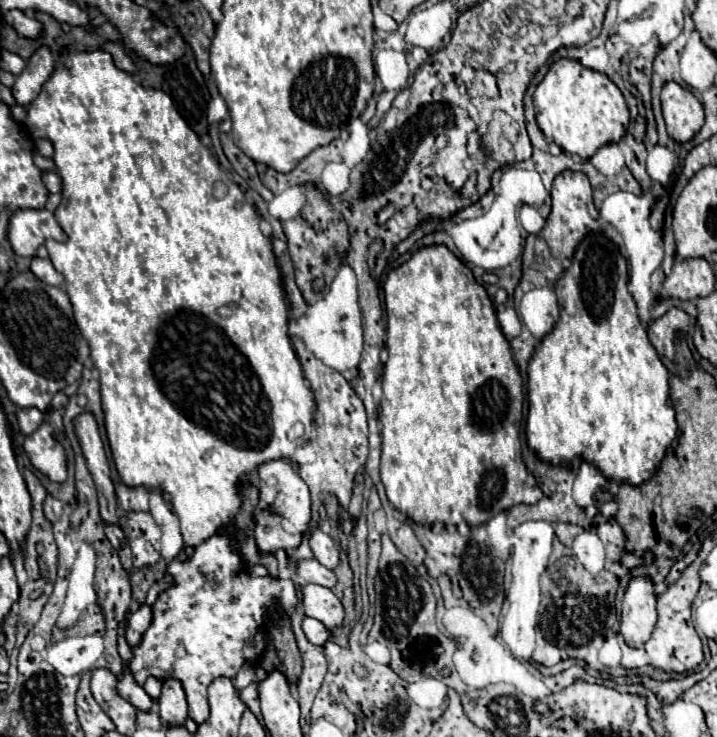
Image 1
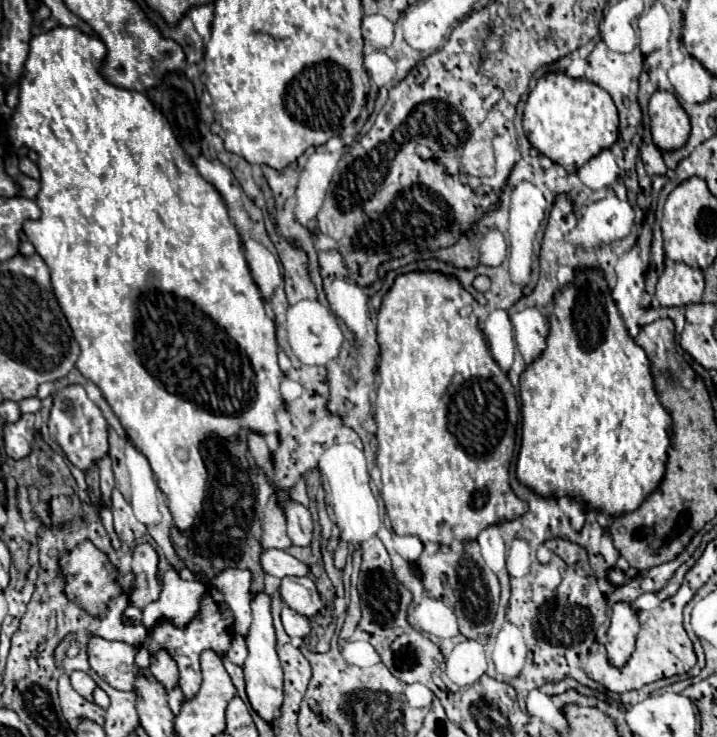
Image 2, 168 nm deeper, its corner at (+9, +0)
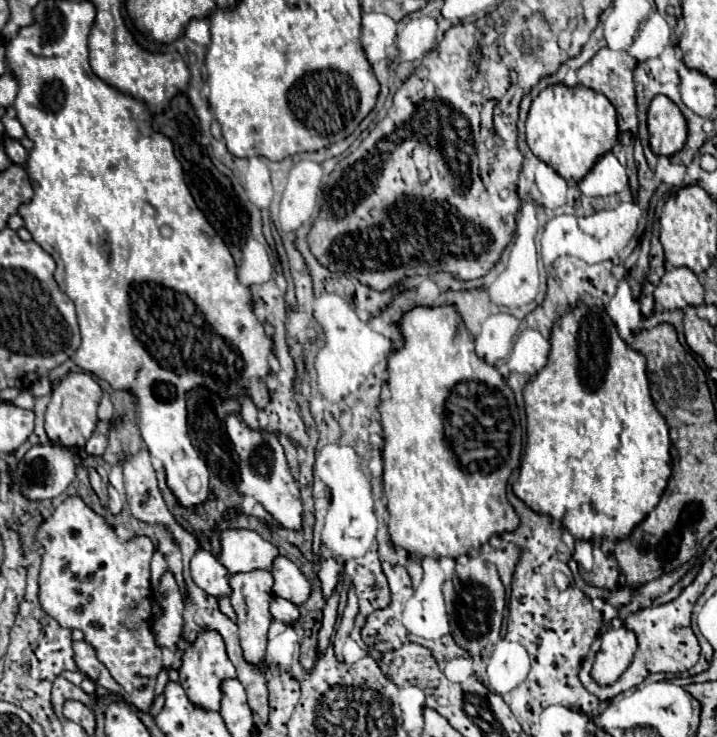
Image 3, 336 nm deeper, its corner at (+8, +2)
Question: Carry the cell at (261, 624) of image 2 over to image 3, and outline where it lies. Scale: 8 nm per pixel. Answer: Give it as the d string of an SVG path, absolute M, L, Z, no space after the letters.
M253 569L247 573L235 573L229 579L231 585L231 605L237 615L237 627L239 627L239 637L241 637L241 647L245 653L247 661L259 663L265 659L265 645L267 645L267 629L271 623L271 613L269 613L269 601L273 597L273 577L265 569Z

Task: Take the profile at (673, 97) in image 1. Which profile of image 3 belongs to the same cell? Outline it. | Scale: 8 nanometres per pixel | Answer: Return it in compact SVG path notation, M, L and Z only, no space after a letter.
M657 95L647 111L649 143L655 155L671 157L685 145L687 123L679 107L665 95Z

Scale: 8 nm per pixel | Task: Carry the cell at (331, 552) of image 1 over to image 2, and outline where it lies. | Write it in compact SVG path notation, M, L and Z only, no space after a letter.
M288 501L282 503L284 511L286 511L286 519L288 519L288 537L292 539L294 545L298 547L310 547L312 543L312 517L310 511L306 507L302 507L296 501Z

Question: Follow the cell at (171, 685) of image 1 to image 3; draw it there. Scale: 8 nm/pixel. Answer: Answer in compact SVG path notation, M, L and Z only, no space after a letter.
M165 571L153 591L159 599L159 615L153 621L153 633L159 647L175 647L183 631L183 595L171 571Z

